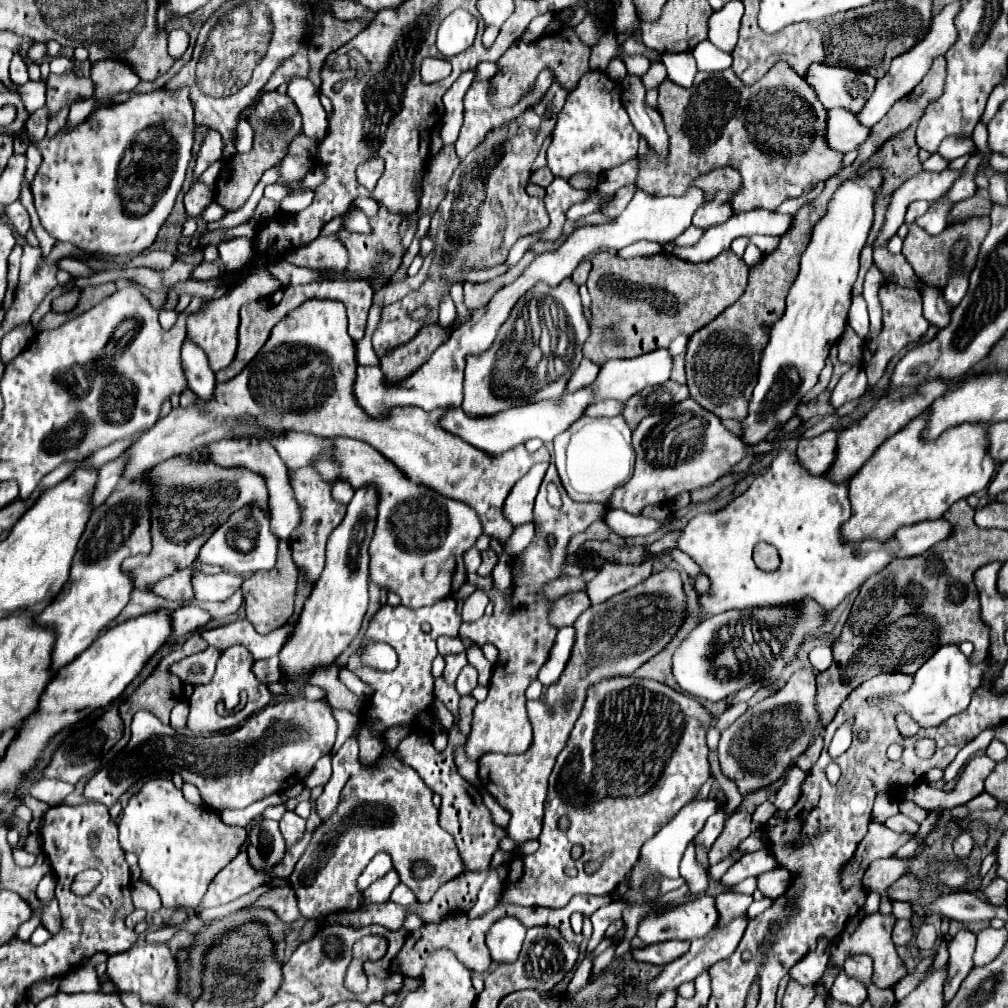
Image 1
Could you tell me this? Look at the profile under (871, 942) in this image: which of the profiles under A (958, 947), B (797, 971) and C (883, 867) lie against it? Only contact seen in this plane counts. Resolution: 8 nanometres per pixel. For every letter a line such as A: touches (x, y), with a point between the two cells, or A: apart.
A: apart
B: touches (829, 954)
C: touches (884, 914)

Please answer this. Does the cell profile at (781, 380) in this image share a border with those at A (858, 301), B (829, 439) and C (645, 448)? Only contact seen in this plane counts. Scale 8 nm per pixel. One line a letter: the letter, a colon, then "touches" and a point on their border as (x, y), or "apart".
A: touches (849, 309)
B: apart
C: touches (750, 445)

